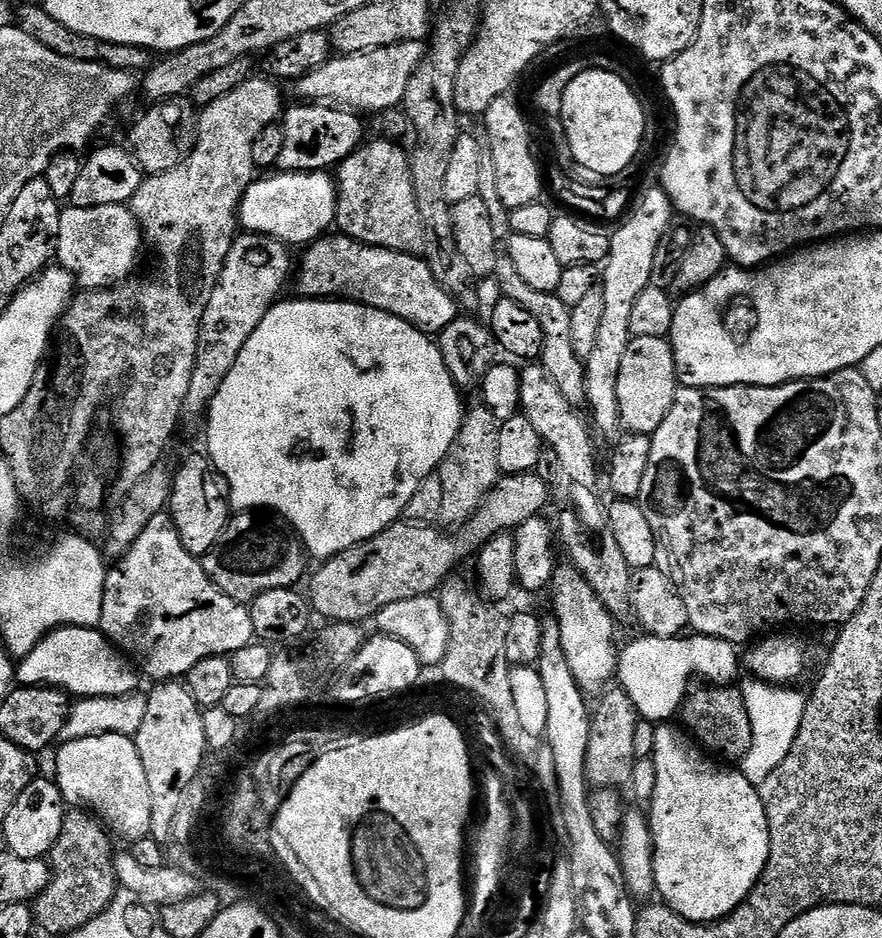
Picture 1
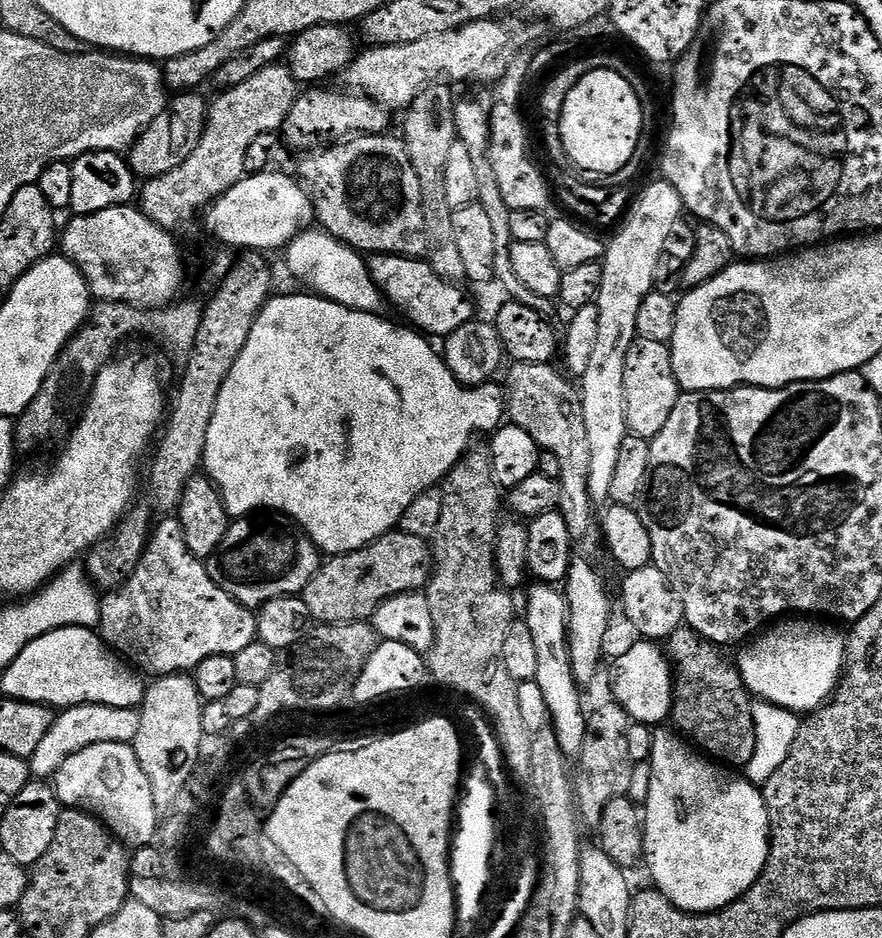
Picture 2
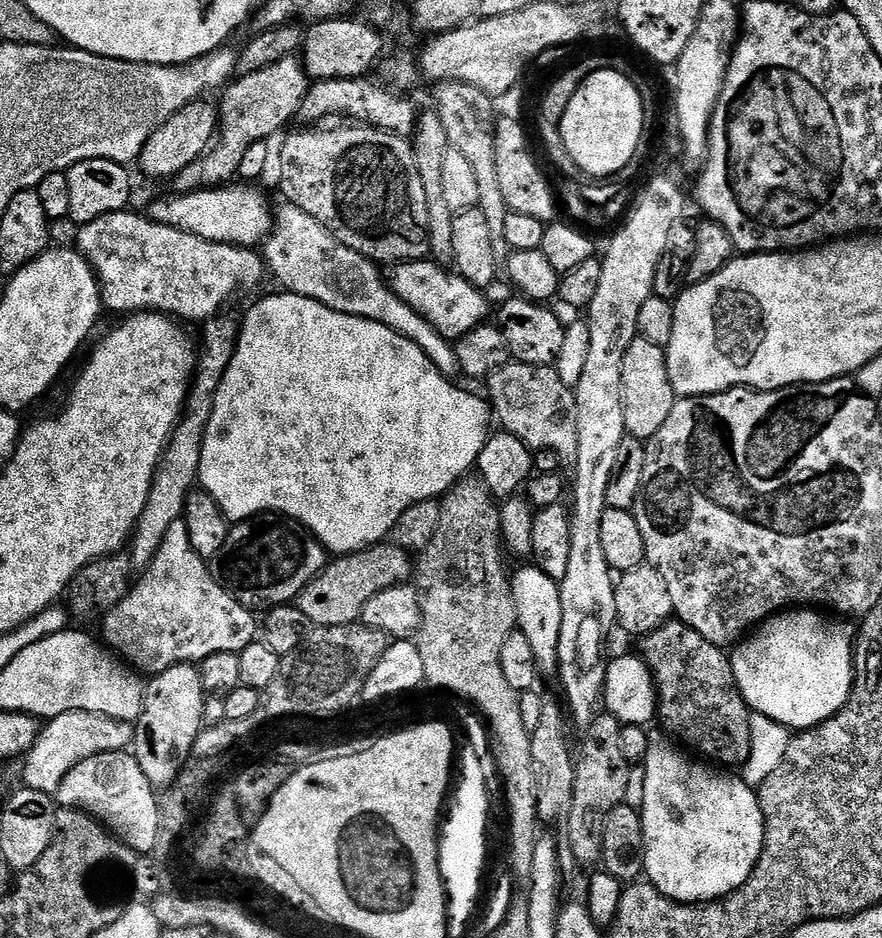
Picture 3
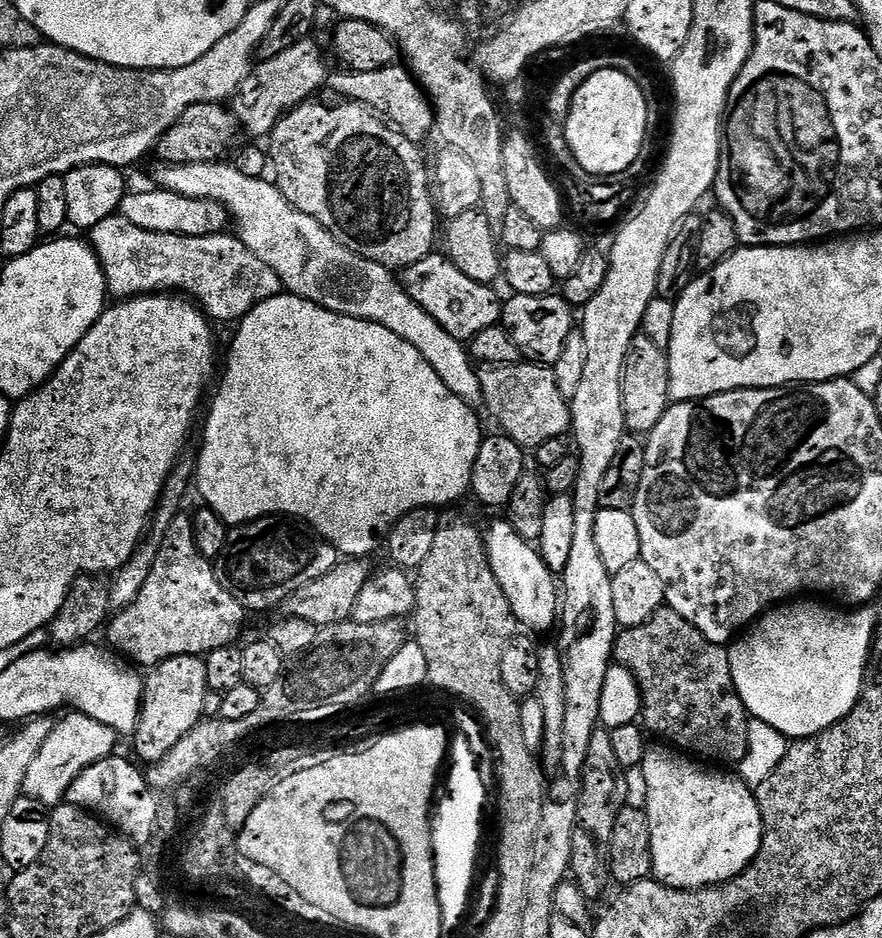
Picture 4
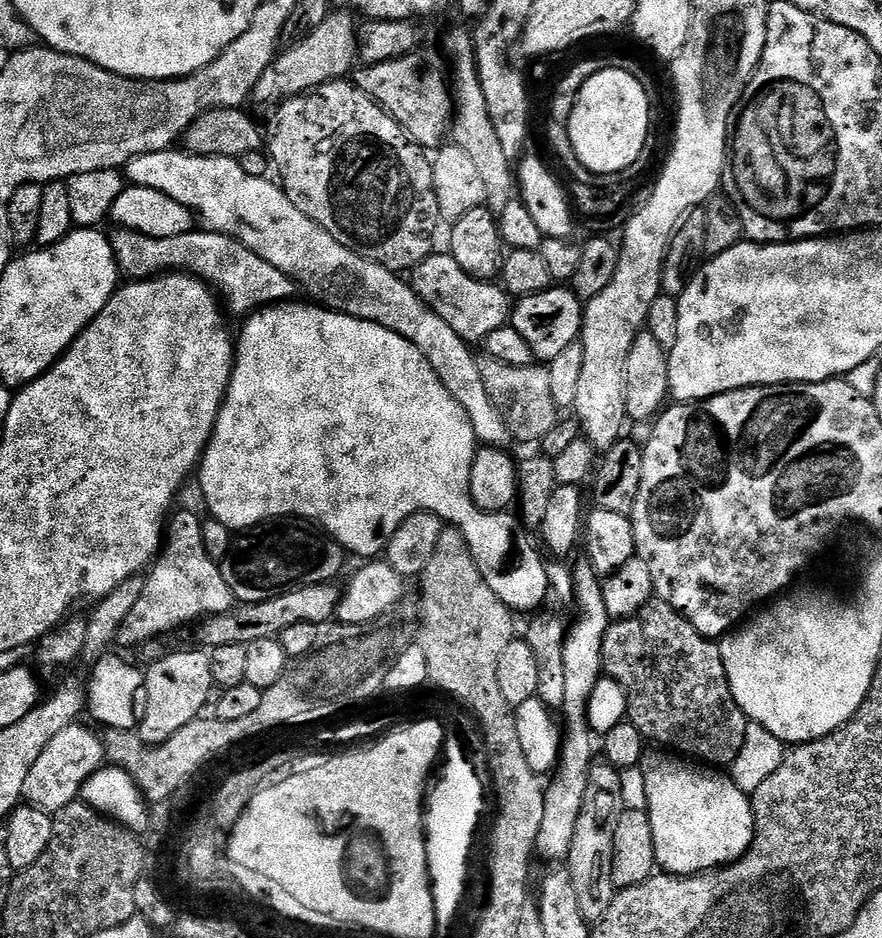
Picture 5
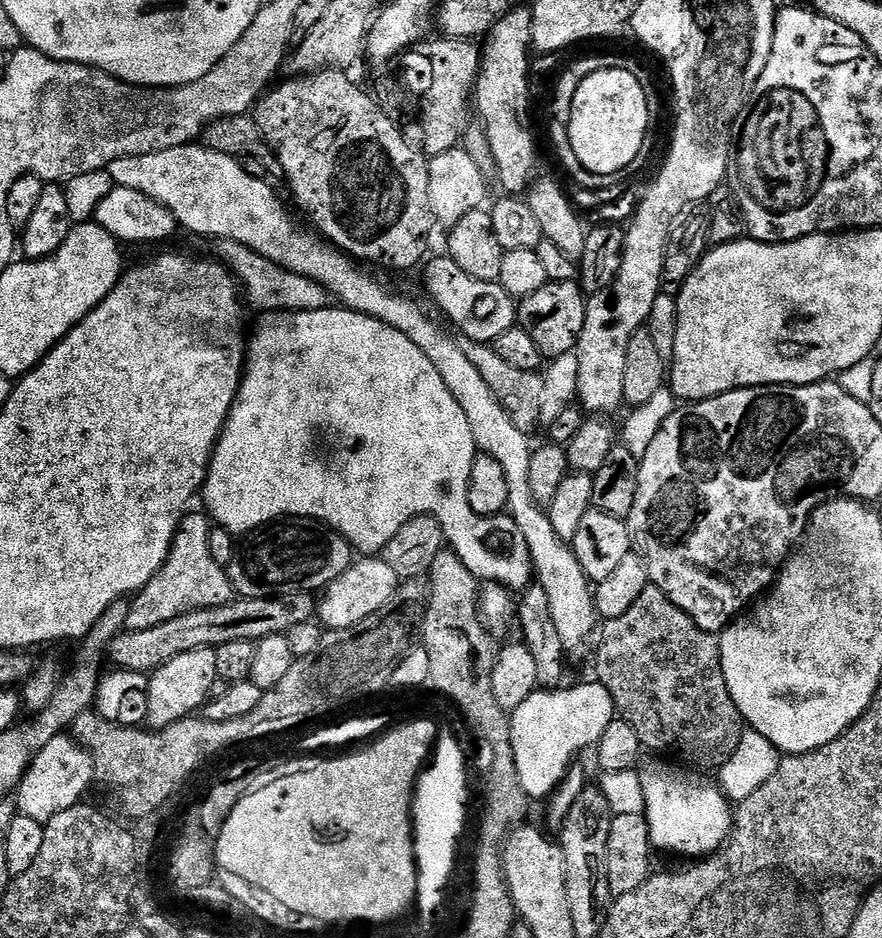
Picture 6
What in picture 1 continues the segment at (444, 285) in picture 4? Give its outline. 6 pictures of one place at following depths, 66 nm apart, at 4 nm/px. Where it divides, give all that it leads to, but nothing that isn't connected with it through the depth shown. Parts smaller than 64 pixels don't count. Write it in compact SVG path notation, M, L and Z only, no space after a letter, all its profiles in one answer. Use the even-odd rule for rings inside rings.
M325 234L303 249L304 257L301 260L299 257L298 271L294 276L294 284L296 280L296 288L300 291L297 293L301 297L310 300L347 298L369 304L410 322L410 326L433 338L439 337L440 332L461 315L460 305L440 285L438 278L430 274L430 266L419 255L359 244L343 234L332 235Z

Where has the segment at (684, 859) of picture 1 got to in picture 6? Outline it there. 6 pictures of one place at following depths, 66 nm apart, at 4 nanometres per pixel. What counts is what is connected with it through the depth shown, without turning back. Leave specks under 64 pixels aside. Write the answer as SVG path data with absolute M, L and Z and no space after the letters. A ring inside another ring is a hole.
M664 758L648 759L639 765L638 771L653 849L696 856L692 858L707 858L719 852L727 844L734 823L734 808L724 789L715 779L707 780L703 771Z

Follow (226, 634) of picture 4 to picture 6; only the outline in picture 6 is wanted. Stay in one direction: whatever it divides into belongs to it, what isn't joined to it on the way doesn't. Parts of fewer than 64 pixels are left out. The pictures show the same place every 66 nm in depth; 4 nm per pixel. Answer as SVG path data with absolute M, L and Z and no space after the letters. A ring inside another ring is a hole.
M185 511L162 570L158 570L158 574L150 578L142 591L131 597L127 631L150 630L150 626L158 626L158 622L170 622L170 618L178 618L178 614L190 614L190 610L222 606L233 600L232 583L227 571L218 566L218 562L214 562L210 554L213 521L203 511L192 511Z

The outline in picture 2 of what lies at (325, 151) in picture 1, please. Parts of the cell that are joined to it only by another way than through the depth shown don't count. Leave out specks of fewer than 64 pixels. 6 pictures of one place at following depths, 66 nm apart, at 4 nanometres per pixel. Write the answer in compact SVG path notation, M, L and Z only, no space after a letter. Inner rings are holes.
M312 86L297 95L282 129L287 147L289 144L296 152L312 154L337 142L351 140L353 136L382 136L391 129L388 127L392 124L393 113L377 100L348 90L331 92L324 87L328 86Z

